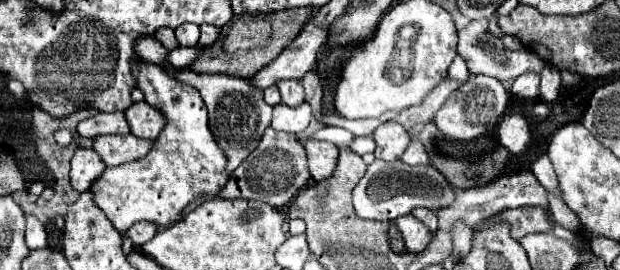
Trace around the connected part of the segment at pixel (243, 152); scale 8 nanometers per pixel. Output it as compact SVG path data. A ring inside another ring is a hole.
M139 39L135 43L135 51L139 51L139 57L145 63L153 63L163 67L171 77L189 83L195 87L207 109L209 109L209 127L211 133L215 135L215 141L221 145L221 149L227 155L227 171L233 171L239 167L239 163L259 145L263 131L271 125L271 105L263 101L263 91L253 87L249 79L243 77L231 77L231 75L203 75L195 73L191 69L177 69L171 63L167 63L167 49L157 41L157 39Z

